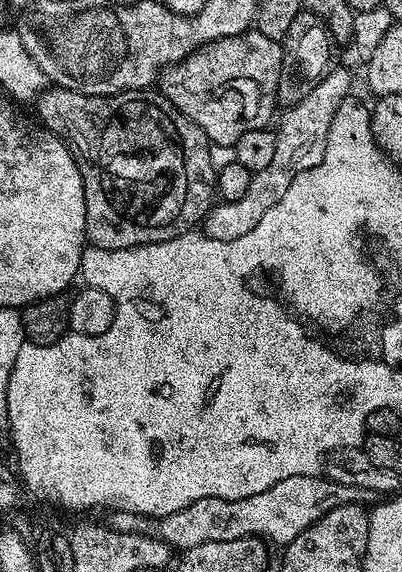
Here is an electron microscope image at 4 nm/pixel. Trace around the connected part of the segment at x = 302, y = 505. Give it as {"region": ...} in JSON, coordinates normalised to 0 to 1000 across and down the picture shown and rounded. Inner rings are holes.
{"region":[[[796,830],[711,834],[711,841],[692,841],[692,848],[672,848],[672,855],[632,862],[632,869],[512,869],[502,876],[483,876],[483,883],[463,890],[443,890],[443,897],[391,906],[383,935],[420,956],[450,965],[473,962],[483,953],[512,953],[512,946],[592,946],[592,939],[634,939],[677,953],[711,953],[731,946],[741,932],[771,925],[781,911],[811,904],[821,890],[841,890],[841,883],[863,879],[925,883],[938,872],[933,858],[841,848],[828,837]]]}

